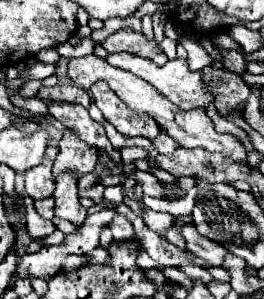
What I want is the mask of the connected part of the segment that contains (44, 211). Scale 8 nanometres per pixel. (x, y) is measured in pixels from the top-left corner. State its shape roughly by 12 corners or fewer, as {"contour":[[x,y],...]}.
{"contour":[[53,197],[34,201],[34,207],[43,218],[54,217]]}

